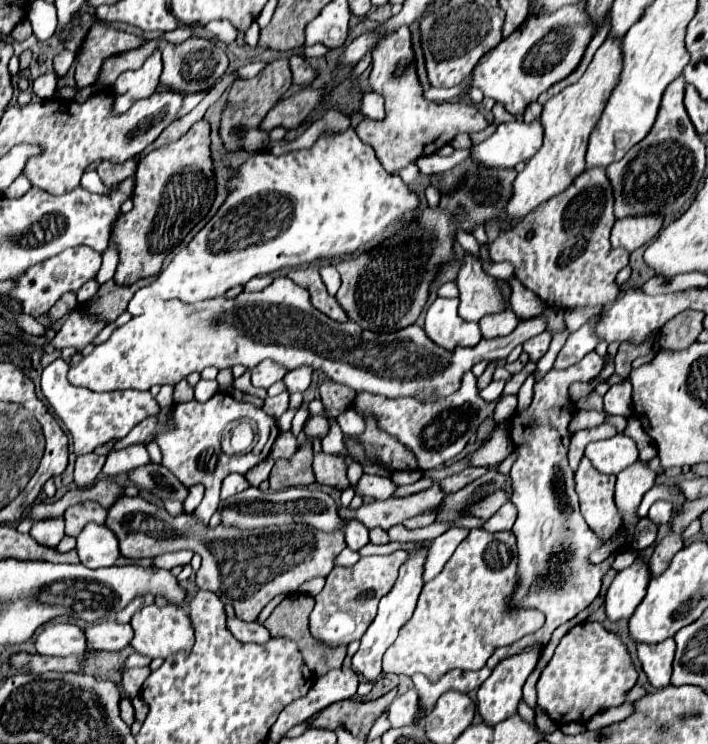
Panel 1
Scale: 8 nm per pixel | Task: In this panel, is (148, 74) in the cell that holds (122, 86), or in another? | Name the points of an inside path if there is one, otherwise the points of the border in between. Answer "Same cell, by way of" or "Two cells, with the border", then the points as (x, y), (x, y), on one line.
Same cell, by way of (135, 80)

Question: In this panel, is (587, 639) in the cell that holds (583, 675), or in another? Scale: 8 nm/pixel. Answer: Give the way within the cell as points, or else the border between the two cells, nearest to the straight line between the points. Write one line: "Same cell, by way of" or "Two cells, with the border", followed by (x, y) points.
Same cell, by way of (590, 656)

